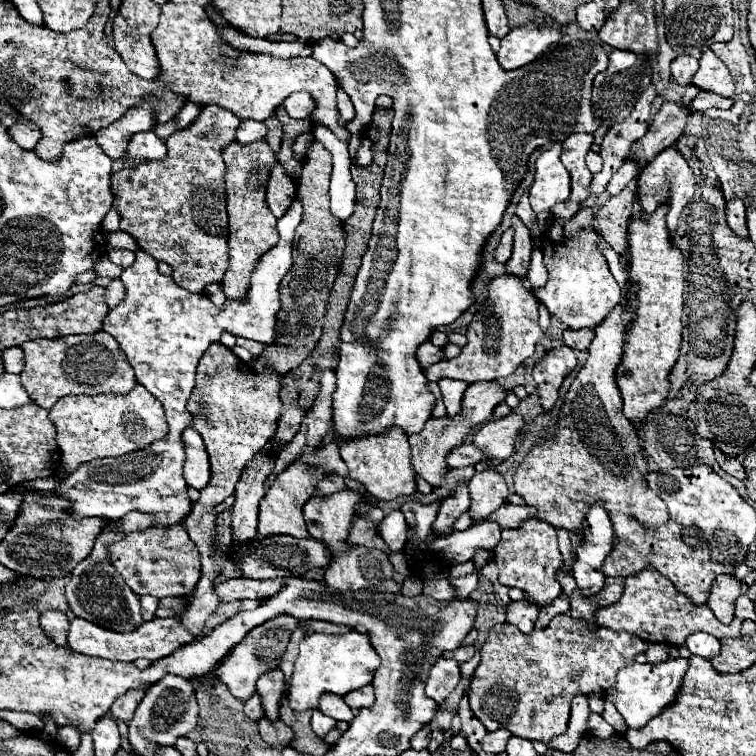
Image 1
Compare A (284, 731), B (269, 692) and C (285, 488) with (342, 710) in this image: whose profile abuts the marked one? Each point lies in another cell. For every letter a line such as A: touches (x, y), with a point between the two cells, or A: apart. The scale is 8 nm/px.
A: apart
B: apart
C: apart

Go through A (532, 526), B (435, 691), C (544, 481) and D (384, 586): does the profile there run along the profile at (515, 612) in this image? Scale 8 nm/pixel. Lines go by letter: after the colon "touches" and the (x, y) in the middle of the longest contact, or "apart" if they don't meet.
A: touches (533, 601)
B: apart
C: apart
D: apart

